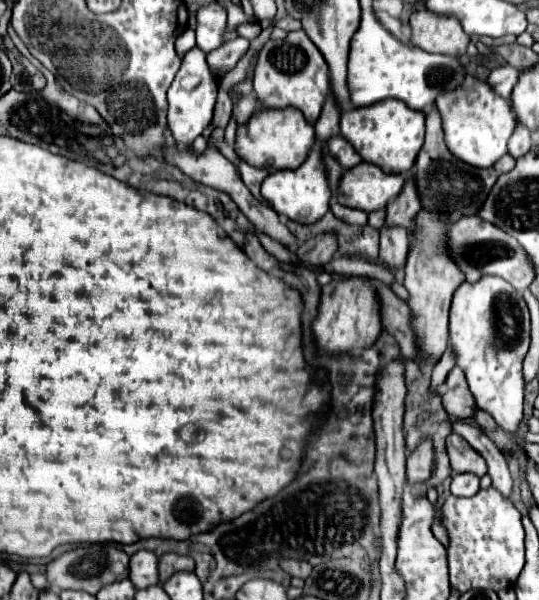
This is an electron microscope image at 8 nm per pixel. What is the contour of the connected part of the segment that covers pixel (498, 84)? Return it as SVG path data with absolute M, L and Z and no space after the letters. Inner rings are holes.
M507 64L493 68L491 74L489 74L489 78L487 78L487 82L491 84L491 88L493 88L499 96L503 96L505 100L509 100L513 88L515 88L515 84L517 84L517 80L519 80L519 72L517 72L513 66L507 66Z

